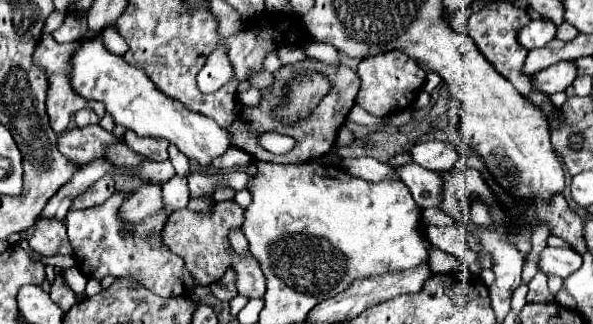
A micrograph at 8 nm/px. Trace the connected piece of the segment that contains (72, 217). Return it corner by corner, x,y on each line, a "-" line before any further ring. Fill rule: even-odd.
114,192
106,202
98,206
68,212
66,228
68,228
68,238
74,246
78,268
88,278
96,278
96,280
104,276
114,276
114,278
130,276
136,282
140,282
144,288
148,288
150,292
162,298
170,296
172,280
174,284
178,282
178,288
174,288
176,292
180,290
182,294
192,294
198,288
198,282
194,280
192,274
188,274
182,258
178,258
160,240
160,230
164,228
168,214
162,210
162,212
148,216
146,220
138,224
126,224
118,218
118,210
126,198
128,198
128,192
-
126,230
134,234
124,234

